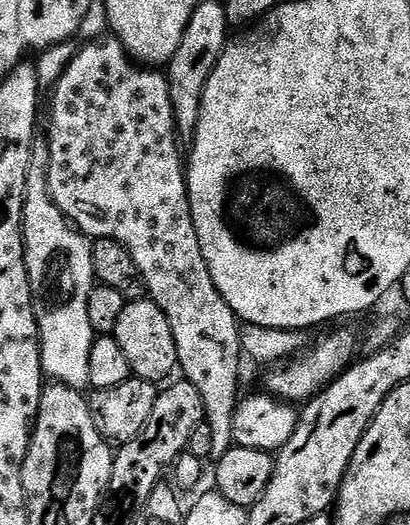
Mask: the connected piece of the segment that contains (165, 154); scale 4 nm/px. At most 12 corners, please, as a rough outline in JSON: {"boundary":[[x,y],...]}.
{"boundary":[[116,38],[51,88],[47,186],[119,242],[234,447],[241,328],[207,270],[164,71]]}

